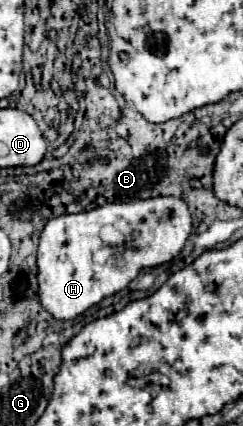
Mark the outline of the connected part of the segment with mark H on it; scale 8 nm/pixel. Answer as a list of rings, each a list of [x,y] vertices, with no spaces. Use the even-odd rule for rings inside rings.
[[[156,197],[156,199],[148,199],[148,201],[134,201],[134,203],[108,203],[108,205],[92,209],[92,211],[78,213],[78,215],[60,215],[56,219],[50,219],[40,235],[40,245],[38,245],[40,303],[56,319],[74,319],[74,317],[82,315],[86,309],[90,309],[92,305],[100,303],[104,297],[110,297],[110,295],[122,291],[132,279],[136,279],[136,275],[142,269],[168,263],[172,257],[176,257],[182,251],[188,235],[190,235],[190,211],[188,211],[186,203],[180,201],[178,197]],[[104,225],[112,225],[118,231],[122,231],[122,235],[126,237],[124,239],[126,247],[108,249],[110,257],[104,263],[98,263],[92,259],[92,255],[106,247],[100,237],[100,229]]]

